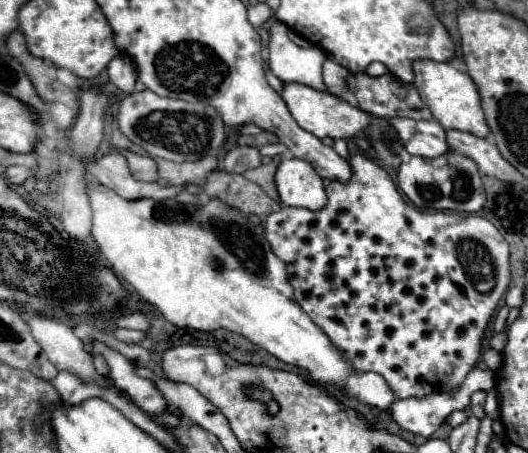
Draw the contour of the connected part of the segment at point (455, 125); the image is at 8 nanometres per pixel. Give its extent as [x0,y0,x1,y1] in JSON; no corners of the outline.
[413,61,491,139]

